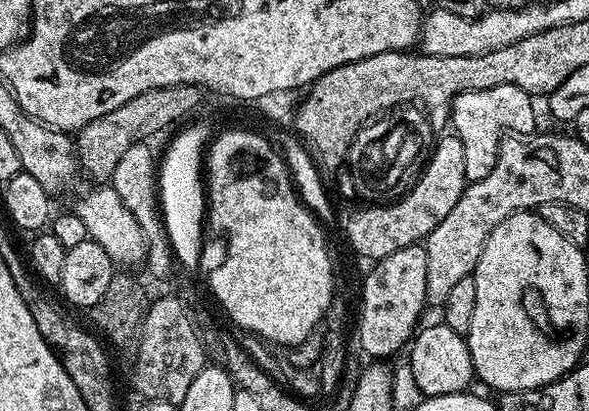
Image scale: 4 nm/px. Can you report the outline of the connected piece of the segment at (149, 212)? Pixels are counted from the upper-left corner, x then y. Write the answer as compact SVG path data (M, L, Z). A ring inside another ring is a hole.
M137 141L128 151L124 151L124 156L120 158L120 163L116 163L116 171L112 178L112 188L116 195L132 211L136 217L136 223L140 225L146 236L146 260L145 268L150 268L150 273L154 277L166 277L170 273L170 264L175 264L175 256L171 252L170 241L166 235L163 225L163 218L159 206L159 178L156 176L156 155L149 149L146 141Z

